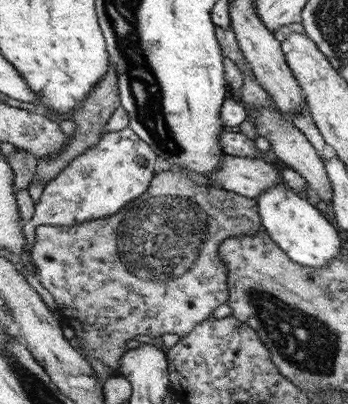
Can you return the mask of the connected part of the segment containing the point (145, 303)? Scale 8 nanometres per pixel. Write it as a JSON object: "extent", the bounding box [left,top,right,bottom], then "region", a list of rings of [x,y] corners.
{"extent":[31,170,264,372],"region":[[[178,170],[162,171],[155,175],[144,195],[131,200],[126,206],[115,215],[100,217],[96,220],[84,221],[74,226],[52,226],[40,225],[36,227],[35,244],[31,250],[31,257],[36,265],[37,276],[40,284],[49,289],[56,303],[59,304],[60,314],[67,326],[72,328],[78,335],[80,344],[92,358],[102,360],[104,364],[119,372],[119,360],[125,354],[125,342],[134,339],[138,334],[148,334],[154,338],[164,334],[178,334],[183,337],[190,332],[197,324],[208,319],[218,306],[229,300],[229,283],[225,262],[221,259],[220,246],[222,242],[233,236],[249,235],[264,228],[262,216],[259,213],[259,204],[256,199],[246,198],[237,192],[230,192],[226,189],[216,188],[212,185],[201,183],[194,177]]]}

